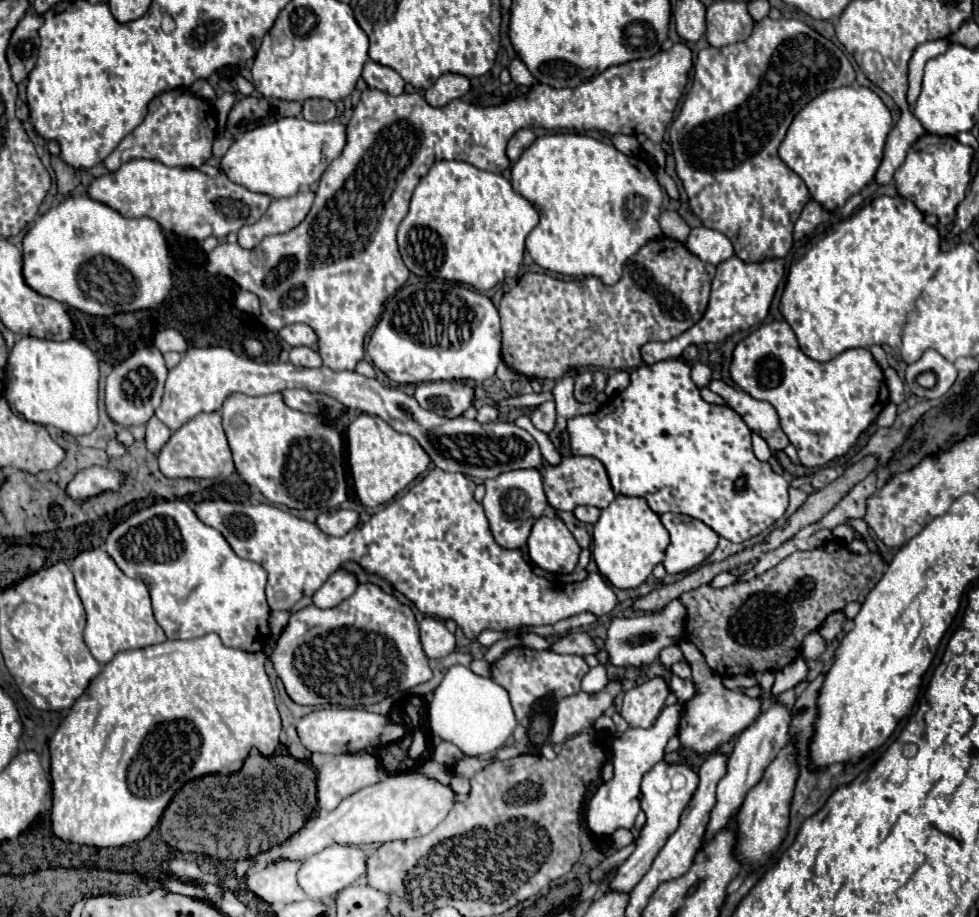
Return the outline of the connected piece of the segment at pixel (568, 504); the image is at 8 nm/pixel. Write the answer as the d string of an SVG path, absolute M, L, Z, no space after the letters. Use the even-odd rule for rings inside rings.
M590 456L562 458L560 466L546 464L542 468L542 476L544 476L544 492L548 496L548 504L558 512L574 510L576 506L582 506L582 504L584 506L590 504L590 506L596 506L596 508L604 510L616 498L604 464L596 458L590 458Z

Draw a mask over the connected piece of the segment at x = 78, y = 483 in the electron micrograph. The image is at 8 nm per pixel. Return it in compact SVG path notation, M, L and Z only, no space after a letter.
M88 466L76 472L76 476L68 482L66 494L76 504L82 504L90 496L118 490L124 482L126 482L126 474L120 470L110 470L104 466Z

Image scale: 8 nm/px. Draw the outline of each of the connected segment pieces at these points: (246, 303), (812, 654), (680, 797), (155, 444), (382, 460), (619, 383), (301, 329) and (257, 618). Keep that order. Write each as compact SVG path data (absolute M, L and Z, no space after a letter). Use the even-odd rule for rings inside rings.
M238 290L236 292L236 308L248 314L258 314L260 312L260 304L258 304L258 296L246 290Z
M818 632L808 634L808 636L804 638L804 642L802 642L802 654L804 654L804 658L808 658L808 660L818 658L818 656L824 652L824 648L826 648L826 644L824 644L824 640L822 640L822 636L820 636Z
M662 760L642 778L640 792L642 792L642 810L646 814L646 826L642 828L640 836L636 838L636 850L616 870L616 876L610 880L608 890L628 892L640 882L640 878L650 870L656 854L664 848L664 842L672 836L672 830L676 830L676 826L680 826L680 814L684 812L684 806L688 806L688 802L692 800L696 786L698 786L698 774L686 762L668 764Z
M156 416L148 420L148 426L146 426L146 448L148 450L158 452L168 442L170 436L172 436L172 430L168 430L168 426L160 422Z
M360 414L348 426L346 436L348 436L348 452L350 452L350 466L352 466L356 494L364 506L376 508L390 502L430 464L430 456L412 436L398 434L378 416Z
M616 372L608 378L608 384L606 384L606 396L616 396L620 390L624 390L628 386L630 378L628 378L628 372Z
M290 324L290 326L284 326L278 336L288 342L290 346L312 346L316 342L316 334L310 326L306 324Z
M164 500L132 514L108 534L104 550L126 576L136 580L140 578L148 586L156 622L168 640L190 640L216 632L228 648L238 648L244 652L260 652L264 648L270 636L270 606L264 592L264 568L252 560L238 558L226 538L218 530L206 526L186 502Z

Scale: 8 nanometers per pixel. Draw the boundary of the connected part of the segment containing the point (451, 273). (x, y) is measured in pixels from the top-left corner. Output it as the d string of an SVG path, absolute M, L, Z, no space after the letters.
M440 160L420 180L412 194L410 212L398 228L398 246L404 264L416 276L432 276L470 284L482 292L518 274L526 250L526 236L534 230L536 224L536 208L524 196L514 192L512 184L502 174L478 170L468 162Z

